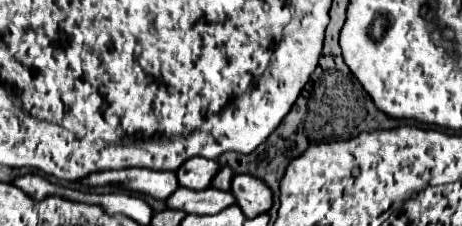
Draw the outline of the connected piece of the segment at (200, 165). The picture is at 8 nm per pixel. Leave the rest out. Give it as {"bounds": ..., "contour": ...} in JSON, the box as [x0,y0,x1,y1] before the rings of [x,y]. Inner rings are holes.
{"bounds":[175,158,221,190],"contour":[[[189,158],[175,174],[179,178],[179,184],[191,190],[205,190],[211,186],[213,176],[221,170],[217,160],[207,160],[207,158]]]}

